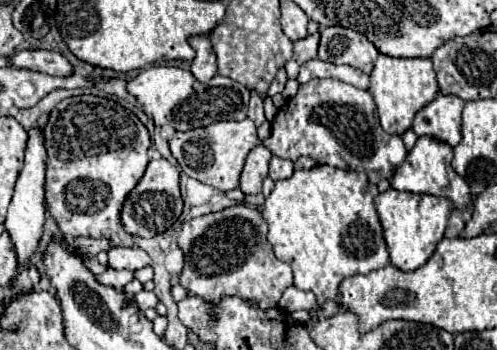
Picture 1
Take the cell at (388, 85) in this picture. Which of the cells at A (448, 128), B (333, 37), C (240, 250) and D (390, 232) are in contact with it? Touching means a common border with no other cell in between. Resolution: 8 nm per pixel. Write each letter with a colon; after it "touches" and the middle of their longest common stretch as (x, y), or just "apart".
A: touches (421, 108)
B: touches (374, 64)
C: apart
D: apart

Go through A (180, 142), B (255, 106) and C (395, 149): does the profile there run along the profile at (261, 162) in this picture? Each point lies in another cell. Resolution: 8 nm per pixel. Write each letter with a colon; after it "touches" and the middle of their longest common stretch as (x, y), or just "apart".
A: touches (244, 163)
B: apart
C: touches (268, 149)

